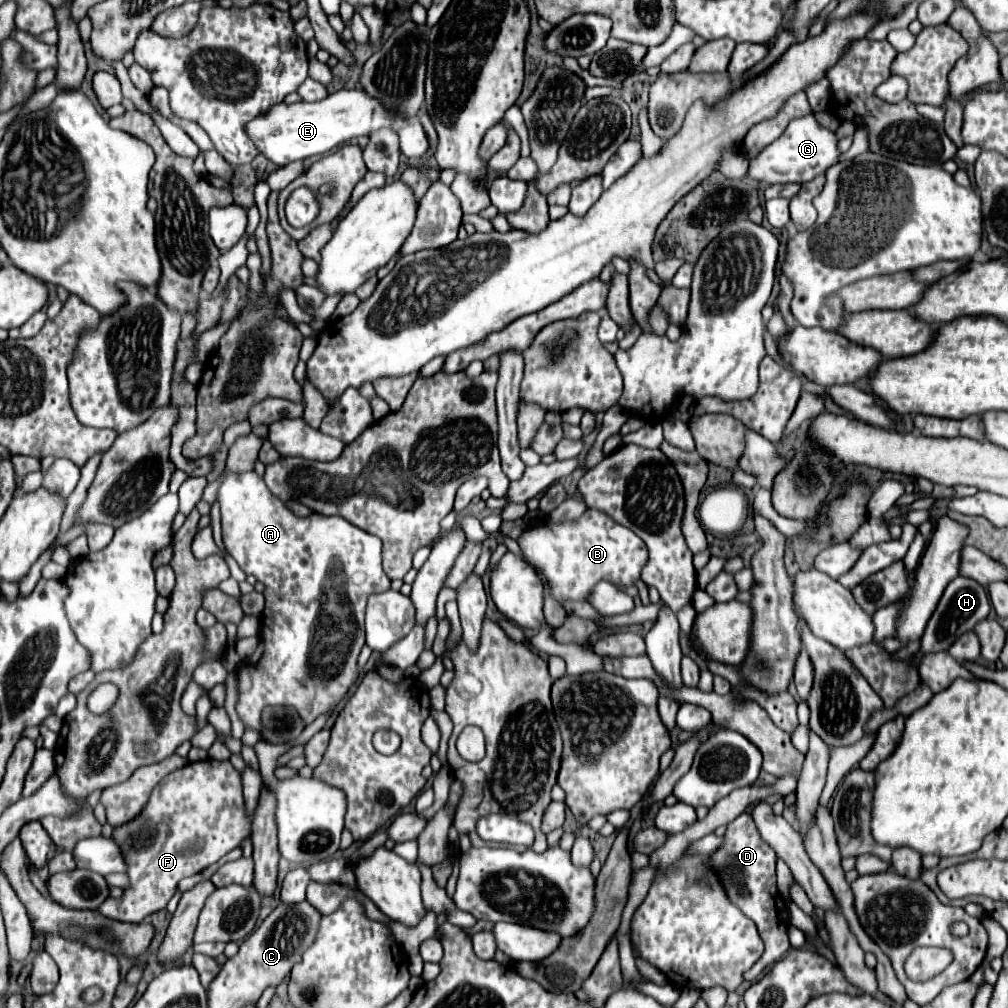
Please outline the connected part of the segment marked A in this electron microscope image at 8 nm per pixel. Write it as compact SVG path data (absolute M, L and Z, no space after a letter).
M255 471L223 473L223 483L217 493L221 507L223 543L239 567L257 577L265 585L265 609L261 619L261 647L255 651L245 667L245 677L239 677L237 669L237 715L245 729L253 729L261 735L261 715L265 707L293 707L301 721L311 725L319 715L331 713L339 701L347 695L351 685L359 677L359 653L365 645L363 615L367 597L391 587L389 577L381 567L381 539L351 525L343 517L327 517L313 513L305 519L293 515L293 511L277 499Z

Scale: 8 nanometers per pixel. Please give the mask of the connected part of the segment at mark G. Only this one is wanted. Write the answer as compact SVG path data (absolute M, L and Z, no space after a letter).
M813 113L795 119L789 123L785 133L775 139L771 145L767 145L757 157L749 163L749 177L763 181L767 185L773 183L807 183L813 181L817 175L825 173L831 165L839 163L841 151L839 151L839 139L835 131L829 131L827 127L821 127Z

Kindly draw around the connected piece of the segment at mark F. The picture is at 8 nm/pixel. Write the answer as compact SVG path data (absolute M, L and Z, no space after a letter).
M197 761L169 773L153 789L145 813L127 827L113 829L129 863L131 887L121 899L107 899L99 913L121 923L139 923L143 917L163 909L175 893L175 885L217 863L241 845L249 835L241 775L229 761Z

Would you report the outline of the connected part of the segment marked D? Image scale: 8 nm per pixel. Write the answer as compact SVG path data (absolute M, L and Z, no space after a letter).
M741 813L735 821L731 821L727 825L727 833L725 833L725 845L715 851L709 857L711 865L717 869L717 873L721 875L721 881L731 897L731 901L749 917L753 919L753 923L759 929L759 935L765 943L765 951L759 957L759 961L743 973L745 981L755 981L759 979L759 975L771 967L773 963L777 963L789 949L789 939L787 939L787 927L789 927L789 913L785 909L785 899L781 897L777 885L775 885L775 861L777 861L777 853L773 851L773 847L769 847L769 843L765 843L761 839L761 833L751 817L751 813Z

